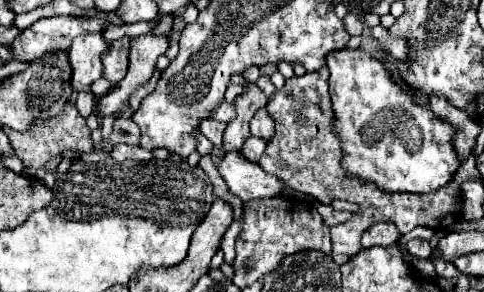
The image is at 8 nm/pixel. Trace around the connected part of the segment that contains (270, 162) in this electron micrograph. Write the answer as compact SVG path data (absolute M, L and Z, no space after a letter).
M322 67L318 71L306 73L302 77L286 79L282 89L276 89L276 93L270 97L266 105L268 113L276 121L276 133L268 141L266 151L260 159L260 167L282 179L292 189L306 193L314 197L316 201L334 201L334 199L346 199L360 203L360 211L354 219L350 219L344 225L336 225L330 229L332 235L332 253L346 253L356 255L360 249L360 235L374 223L394 223L398 231L404 235L412 231L416 225L428 225L430 217L444 217L450 213L450 201L456 201L456 205L462 203L462 193L456 183L448 183L446 187L426 193L426 195L410 195L410 193L386 193L380 191L372 183L362 183L358 177L350 177L344 173L340 161L342 161L342 149L340 141L332 133L332 105L328 95L328 69Z

